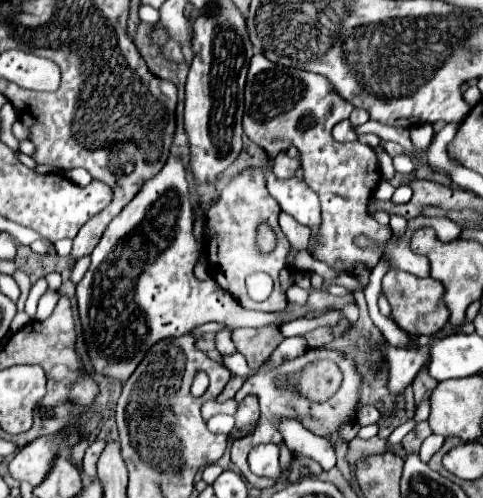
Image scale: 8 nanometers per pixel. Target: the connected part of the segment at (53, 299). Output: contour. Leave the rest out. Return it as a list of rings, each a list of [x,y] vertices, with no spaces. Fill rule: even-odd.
[[[48,289],[42,297],[40,297],[40,303],[38,303],[38,313],[36,313],[36,319],[48,319],[56,307],[60,299],[60,293],[54,291],[54,289]]]

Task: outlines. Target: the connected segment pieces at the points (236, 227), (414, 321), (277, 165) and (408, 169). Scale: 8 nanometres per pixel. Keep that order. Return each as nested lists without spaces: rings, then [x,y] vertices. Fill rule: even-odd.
[[[248,167],[248,169],[240,171],[236,177],[232,177],[232,181],[220,193],[220,201],[206,211],[208,225],[210,225],[210,229],[214,233],[214,239],[212,239],[210,249],[208,249],[210,251],[212,277],[242,307],[258,309],[258,311],[278,311],[278,309],[286,307],[286,295],[280,289],[278,273],[280,273],[280,269],[286,267],[286,255],[288,255],[290,243],[288,243],[286,235],[280,231],[278,215],[280,215],[278,201],[268,193],[266,177],[264,177],[260,167]],[[262,221],[268,221],[272,225],[274,233],[278,235],[278,247],[270,255],[262,255],[260,251],[256,251],[256,241],[254,241],[256,239],[256,227]],[[212,247],[214,247],[214,251],[212,251]],[[256,271],[264,271],[264,273],[272,275],[272,279],[274,279],[274,291],[262,303],[252,301],[248,297],[248,293],[246,293],[246,277],[250,273],[256,273]]]
[[[390,269],[384,279],[382,279],[382,289],[390,301],[390,307],[392,307],[392,313],[394,313],[394,319],[396,323],[408,331],[408,333],[420,333],[420,335],[434,335],[444,323],[448,323],[448,311],[446,307],[440,303],[440,297],[442,297],[442,283],[426,277],[416,277],[412,273],[406,273],[406,271],[400,271],[400,269]]]
[[[280,153],[280,155],[274,159],[274,175],[280,177],[280,179],[294,177],[298,165],[300,165],[300,163],[298,163],[296,159],[290,159],[286,153]]]
[[[396,155],[392,161],[394,161],[394,169],[398,173],[412,173],[414,171],[414,163],[408,155]]]

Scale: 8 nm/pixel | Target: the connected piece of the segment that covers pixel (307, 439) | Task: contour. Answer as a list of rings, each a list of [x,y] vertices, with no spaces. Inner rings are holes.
[[[284,417],[278,423],[278,429],[282,431],[282,437],[292,453],[316,459],[324,467],[324,471],[336,465],[336,455],[332,445],[324,437],[318,437],[312,431],[308,431],[302,423]]]

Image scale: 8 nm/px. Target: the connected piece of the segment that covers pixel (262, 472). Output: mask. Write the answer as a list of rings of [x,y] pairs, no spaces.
[[[260,444],[254,447],[248,455],[248,463],[250,470],[258,477],[270,477],[270,479],[278,482],[280,480],[280,451],[277,445]]]

